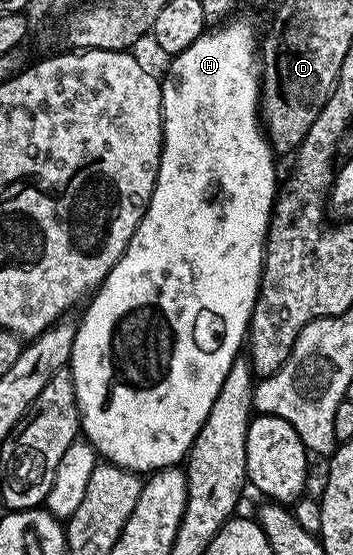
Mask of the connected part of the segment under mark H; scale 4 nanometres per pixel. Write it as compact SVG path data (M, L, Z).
M238 17L230 18L228 21L213 25L206 30L204 35L198 37L192 45L187 45L187 49L183 49L183 53L172 56L168 60L169 68L166 69L165 75L161 79L161 112L163 113L163 149L161 150L161 160L159 161L159 173L155 181L155 189L151 193L151 201L147 205L147 209L143 213L143 217L139 221L139 225L135 229L135 233L131 237L131 241L127 245L127 249L123 253L123 257L119 257L117 264L111 269L111 273L107 273L107 277L97 288L95 294L88 300L89 308L85 311L85 316L79 319L77 323L77 332L75 333L75 345L73 352L69 358L68 370L73 373L73 384L75 385L75 397L77 398L77 411L81 415L80 434L94 447L98 456L102 460L114 463L117 467L125 467L128 471L136 471L138 473L152 473L161 471L165 467L176 467L188 456L190 449L193 447L195 437L199 433L199 429L203 429L204 422L207 421L208 414L211 413L211 407L215 404L216 398L219 397L219 391L223 386L224 378L227 377L228 370L231 369L232 362L242 354L243 344L247 339L249 329L249 318L253 312L253 306L257 300L257 290L261 284L261 266L265 260L265 238L269 236L269 218L273 216L273 204L279 194L279 179L277 183L277 163L273 147L269 144L269 137L263 130L263 124L259 114L259 104L261 101L261 80L259 78L259 34L253 28L253 23L249 19L237 19Z

